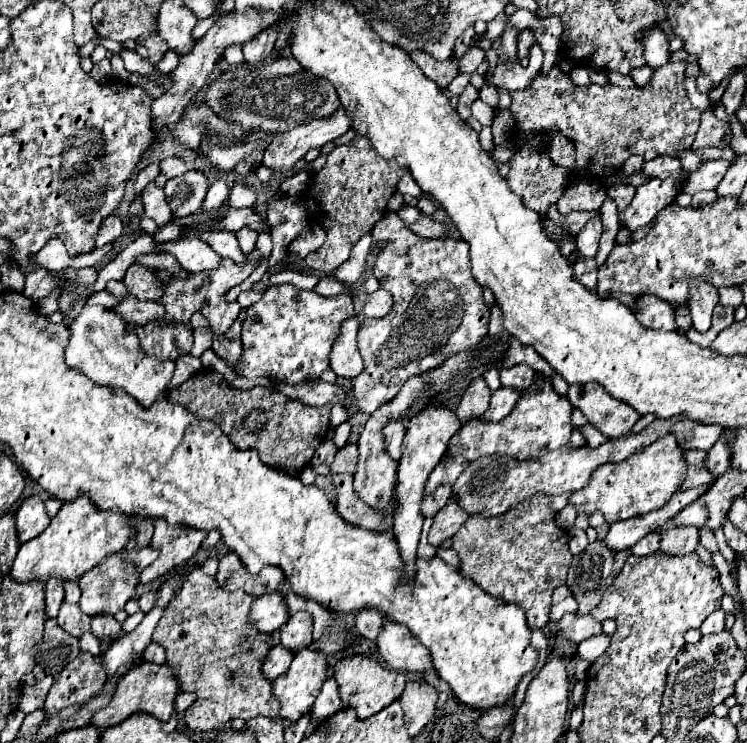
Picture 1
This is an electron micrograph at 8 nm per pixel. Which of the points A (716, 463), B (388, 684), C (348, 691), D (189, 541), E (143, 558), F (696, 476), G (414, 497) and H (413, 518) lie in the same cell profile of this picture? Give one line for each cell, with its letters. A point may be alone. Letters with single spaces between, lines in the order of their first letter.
A
B C
D
E
F
G H

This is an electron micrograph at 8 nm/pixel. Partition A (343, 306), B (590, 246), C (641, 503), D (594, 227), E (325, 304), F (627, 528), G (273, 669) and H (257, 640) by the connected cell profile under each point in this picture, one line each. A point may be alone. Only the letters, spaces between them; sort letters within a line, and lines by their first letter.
A E
B D
C
F
G
H

